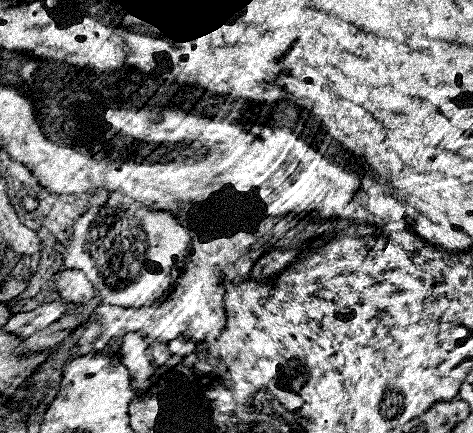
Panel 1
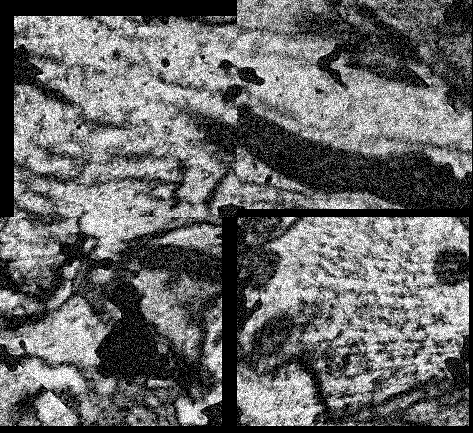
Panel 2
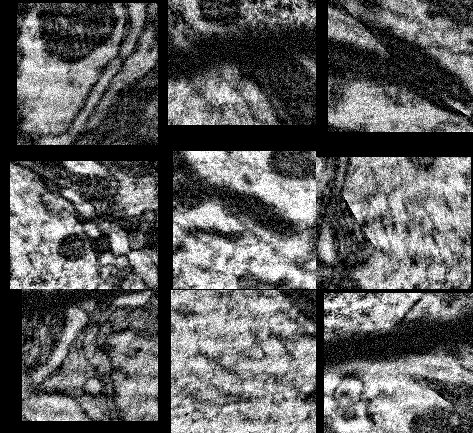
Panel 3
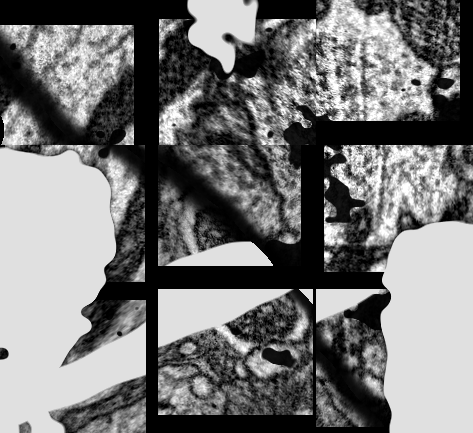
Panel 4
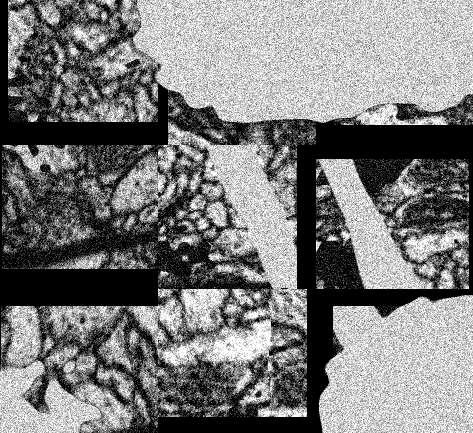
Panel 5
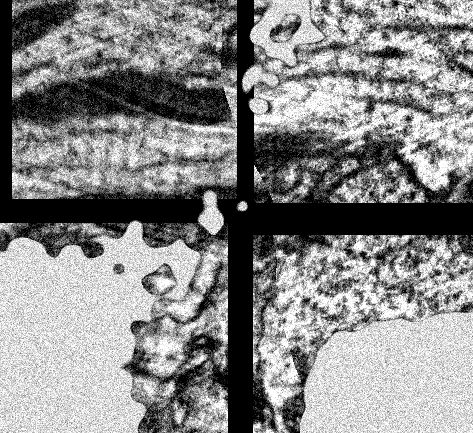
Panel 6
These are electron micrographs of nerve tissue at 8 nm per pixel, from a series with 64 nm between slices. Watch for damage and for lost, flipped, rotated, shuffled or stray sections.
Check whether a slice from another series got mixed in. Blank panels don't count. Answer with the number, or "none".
5

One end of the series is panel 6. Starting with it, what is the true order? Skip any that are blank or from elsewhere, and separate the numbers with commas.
6, 2, 1, 3, 4

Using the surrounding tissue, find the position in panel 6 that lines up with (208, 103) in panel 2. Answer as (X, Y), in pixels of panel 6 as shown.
(283, 84)

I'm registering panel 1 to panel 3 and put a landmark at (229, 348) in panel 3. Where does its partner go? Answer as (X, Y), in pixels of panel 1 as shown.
(380, 86)

